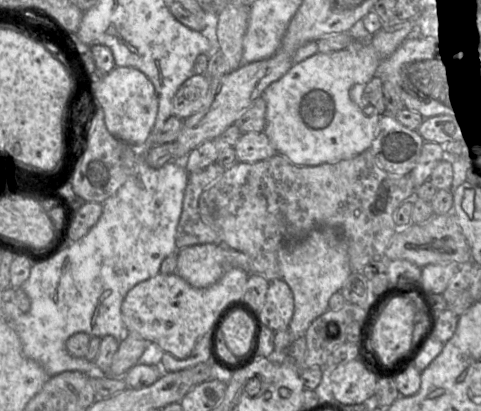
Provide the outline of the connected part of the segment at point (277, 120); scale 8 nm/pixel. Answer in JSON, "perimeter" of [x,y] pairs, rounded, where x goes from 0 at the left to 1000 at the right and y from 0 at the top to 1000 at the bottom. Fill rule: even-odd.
{"perimeter":[[[867,39],[794,66],[761,102],[738,102],[699,127],[659,127],[628,151],[609,156],[588,187],[561,204],[545,229],[553,251],[549,324],[568,350],[574,372],[595,380],[617,404],[659,404],[674,397],[696,399],[767,365],[792,282],[784,275],[757,275],[761,258],[753,251],[755,219],[782,185],[788,156],[848,92],[877,92]]]}

